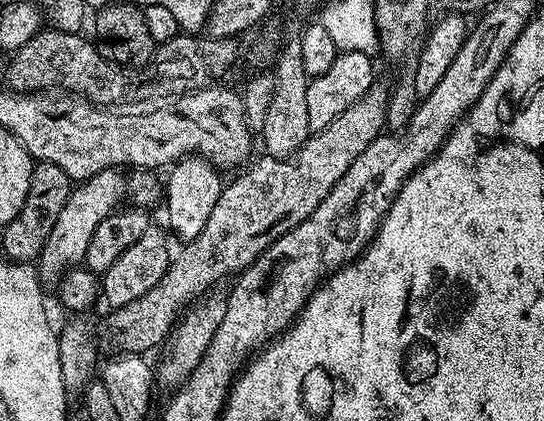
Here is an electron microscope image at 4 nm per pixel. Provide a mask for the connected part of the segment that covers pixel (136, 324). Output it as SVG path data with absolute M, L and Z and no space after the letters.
M376 80L371 83L365 96L361 96L361 100L353 100L353 104L349 104L349 108L341 112L341 116L325 124L325 128L314 131L311 137L305 140L305 144L297 148L295 154L290 154L287 158L262 156L263 158L257 159L256 157L246 169L239 172L244 174L236 173L234 175L236 178L224 185L217 204L213 204L213 213L205 223L205 228L201 228L201 232L192 242L183 242L180 245L179 254L177 250L167 265L165 276L161 276L158 284L145 296L141 296L141 300L133 300L133 304L114 307L110 311L111 315L104 320L103 326L101 322L102 341L104 338L112 346L110 348L112 351L140 356L146 355L148 353L146 350L151 350L154 346L162 347L167 342L168 334L178 321L179 315L192 302L207 294L214 287L211 286L214 282L238 275L249 264L253 264L253 260L257 260L257 256L265 252L265 248L269 248L269 244L273 244L279 235L297 228L297 224L311 217L317 204L321 204L321 200L329 196L333 184L337 184L337 180L341 180L341 176L349 172L349 164L353 164L353 160L357 160L357 156L361 156L361 152L365 152L365 148L373 144L378 134L384 133L387 124L387 101L390 96L388 83Z

